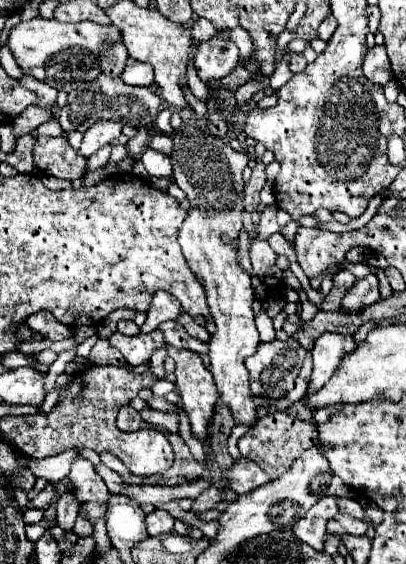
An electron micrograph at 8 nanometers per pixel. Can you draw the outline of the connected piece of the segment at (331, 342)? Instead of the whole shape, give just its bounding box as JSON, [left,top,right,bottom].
[311,334,355,382]

